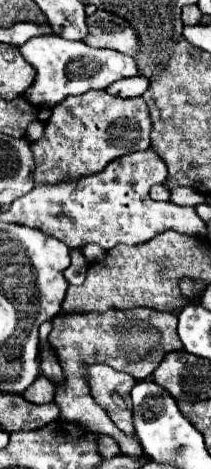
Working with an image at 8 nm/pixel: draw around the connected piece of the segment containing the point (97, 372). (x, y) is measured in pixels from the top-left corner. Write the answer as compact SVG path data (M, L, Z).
M90 365L88 379L94 401L108 413L122 433L134 437L130 389L134 387L136 379L108 365Z

